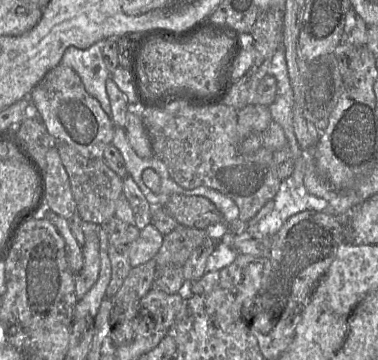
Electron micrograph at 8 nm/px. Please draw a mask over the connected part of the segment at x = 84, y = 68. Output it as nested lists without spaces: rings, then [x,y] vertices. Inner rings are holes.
[[[106,39],[88,49],[70,46],[66,49],[61,65],[72,68],[81,78],[86,91],[96,98],[102,109],[111,117],[111,104],[106,92],[106,80],[111,76],[103,60]]]

